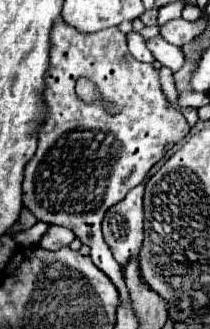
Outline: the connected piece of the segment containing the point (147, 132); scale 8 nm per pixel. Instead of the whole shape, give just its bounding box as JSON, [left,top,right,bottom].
[23,19,189,301]

